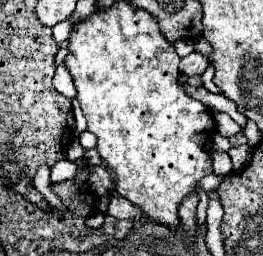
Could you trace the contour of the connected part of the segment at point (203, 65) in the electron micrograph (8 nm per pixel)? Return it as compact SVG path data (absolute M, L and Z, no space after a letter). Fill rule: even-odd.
M191 53L191 55L187 55L187 57L183 57L181 59L181 63L179 63L179 71L181 73L185 73L187 77L193 77L193 75L203 75L205 73L205 69L207 69L207 65L209 65L209 61L207 61L207 57L203 57L201 53Z

